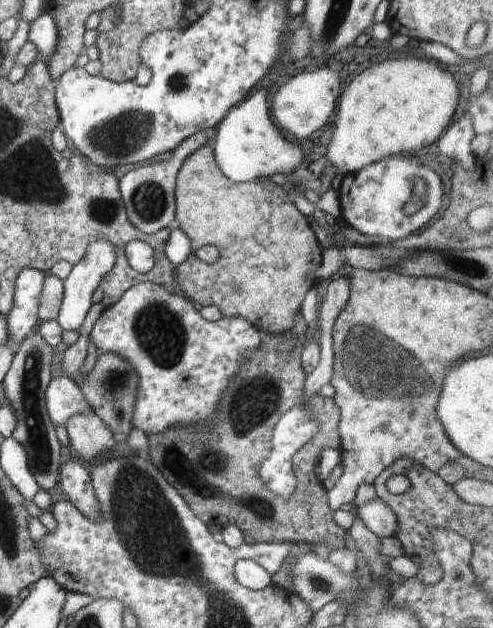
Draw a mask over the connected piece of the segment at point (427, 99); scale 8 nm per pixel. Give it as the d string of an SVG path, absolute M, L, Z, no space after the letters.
M402 57L372 64L348 85L338 100L338 116L334 119L336 125L326 157L346 177L382 159L399 154L408 156L411 151L420 151L436 143L457 117L462 106L459 97L454 77L437 67L435 61Z

